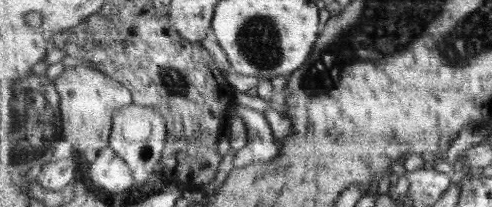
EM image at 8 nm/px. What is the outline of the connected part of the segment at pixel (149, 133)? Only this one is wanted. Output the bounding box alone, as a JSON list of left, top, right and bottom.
[110,102,167,184]

